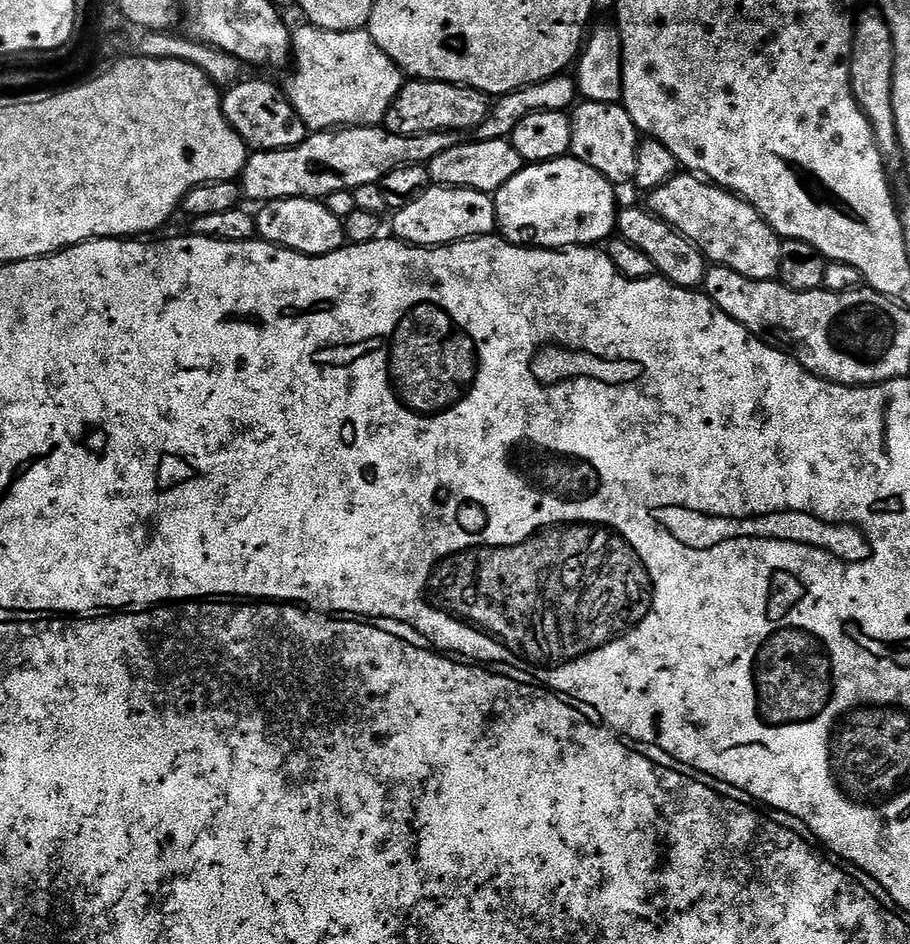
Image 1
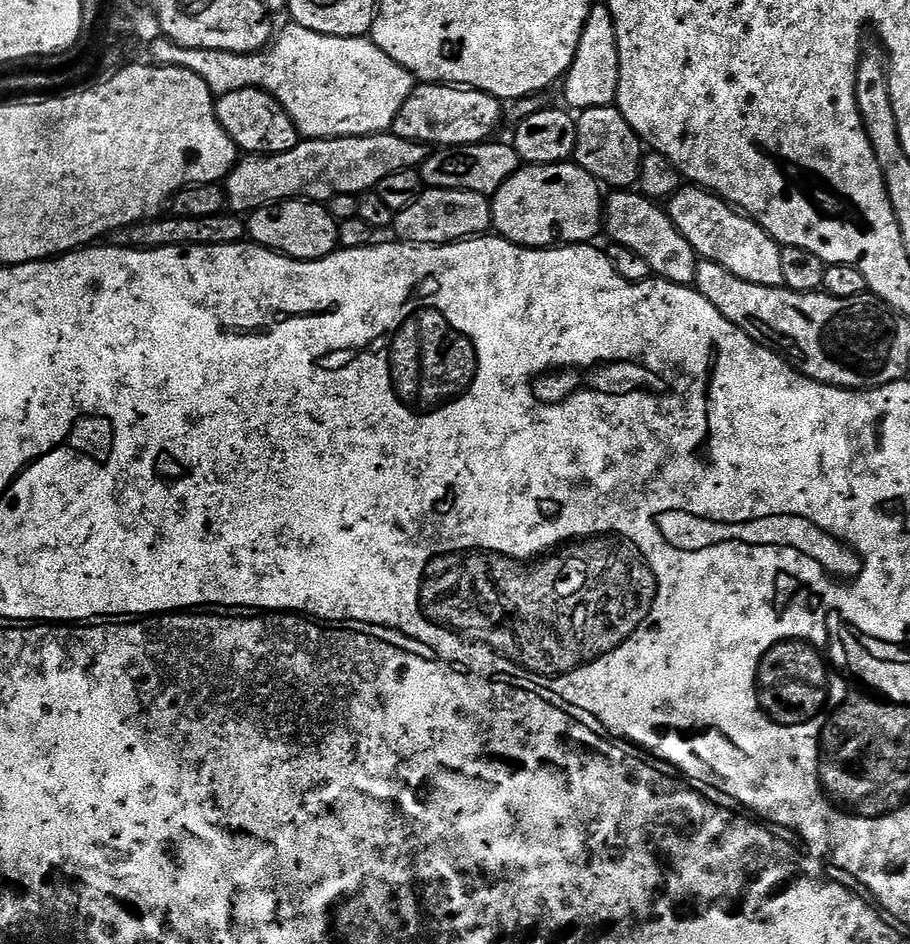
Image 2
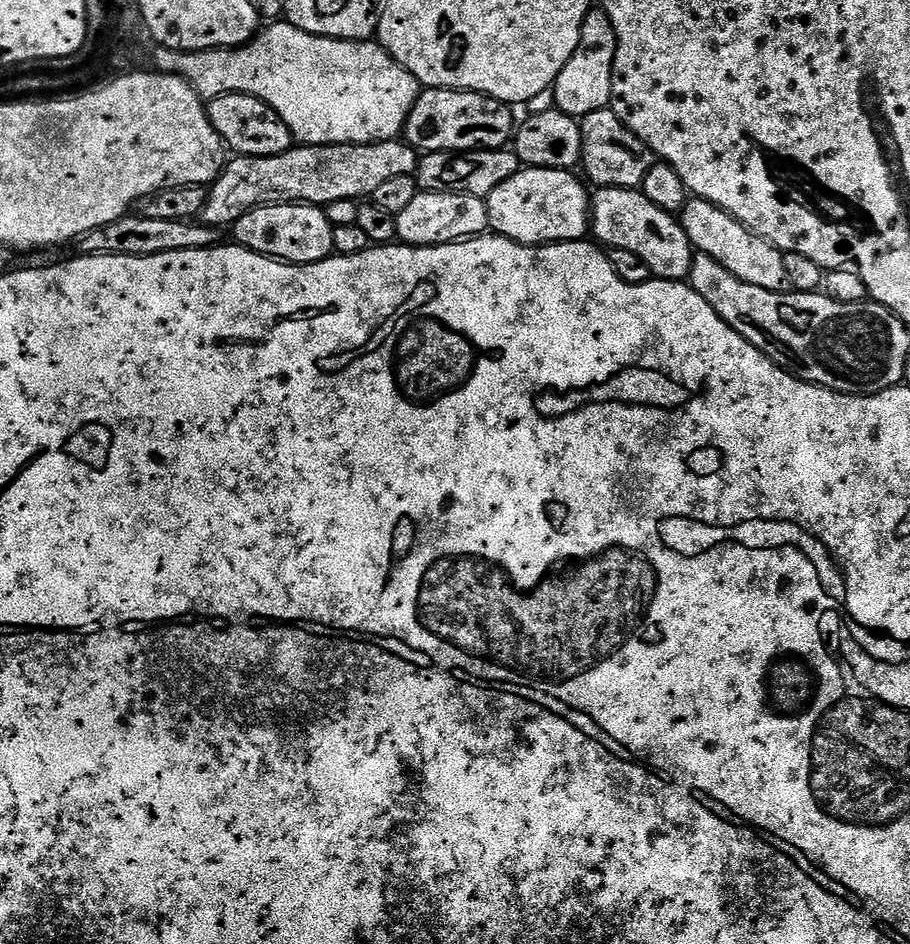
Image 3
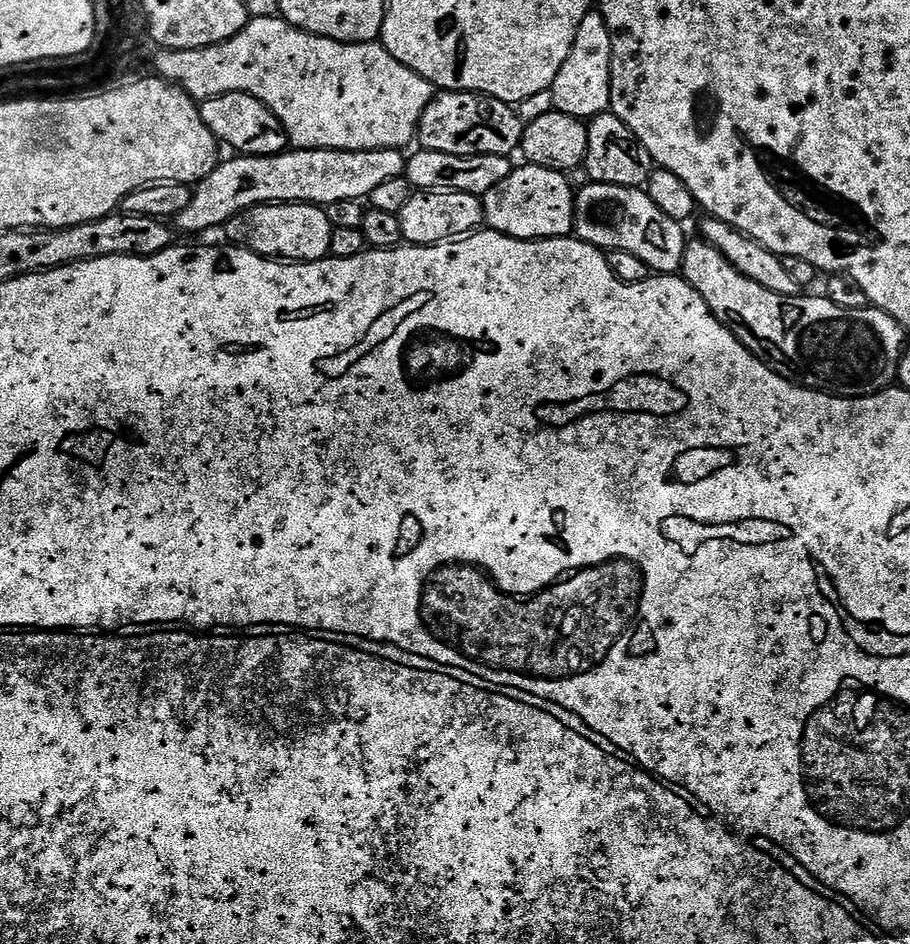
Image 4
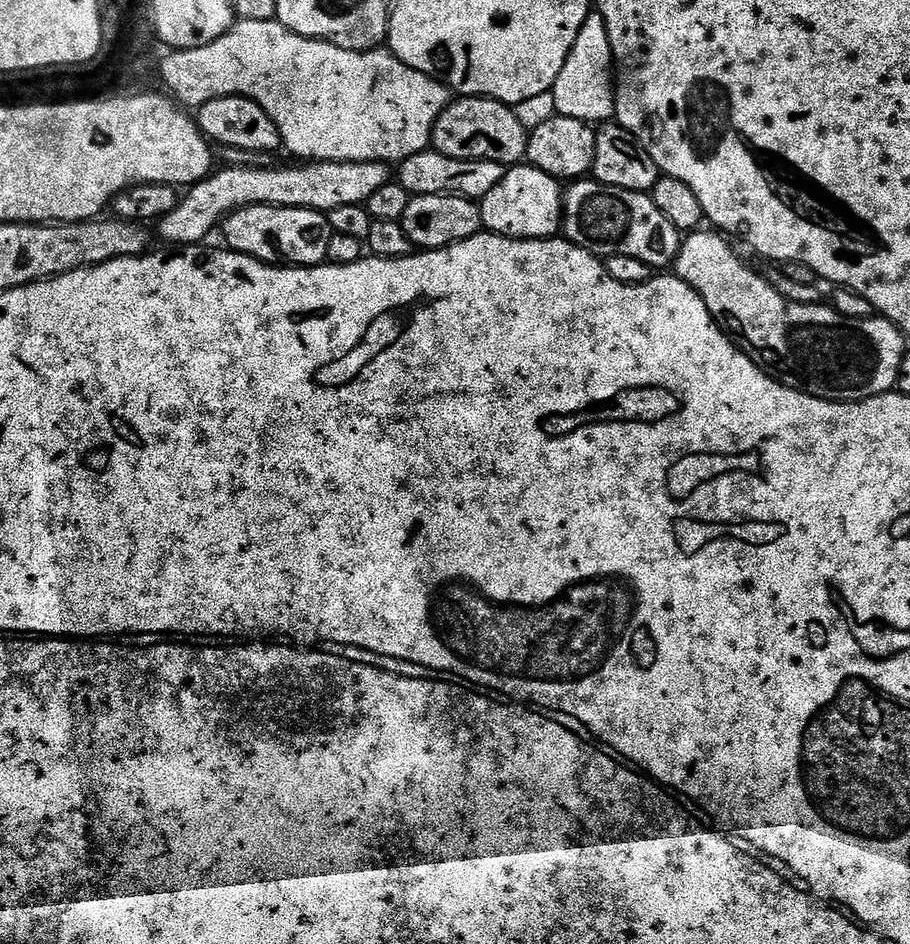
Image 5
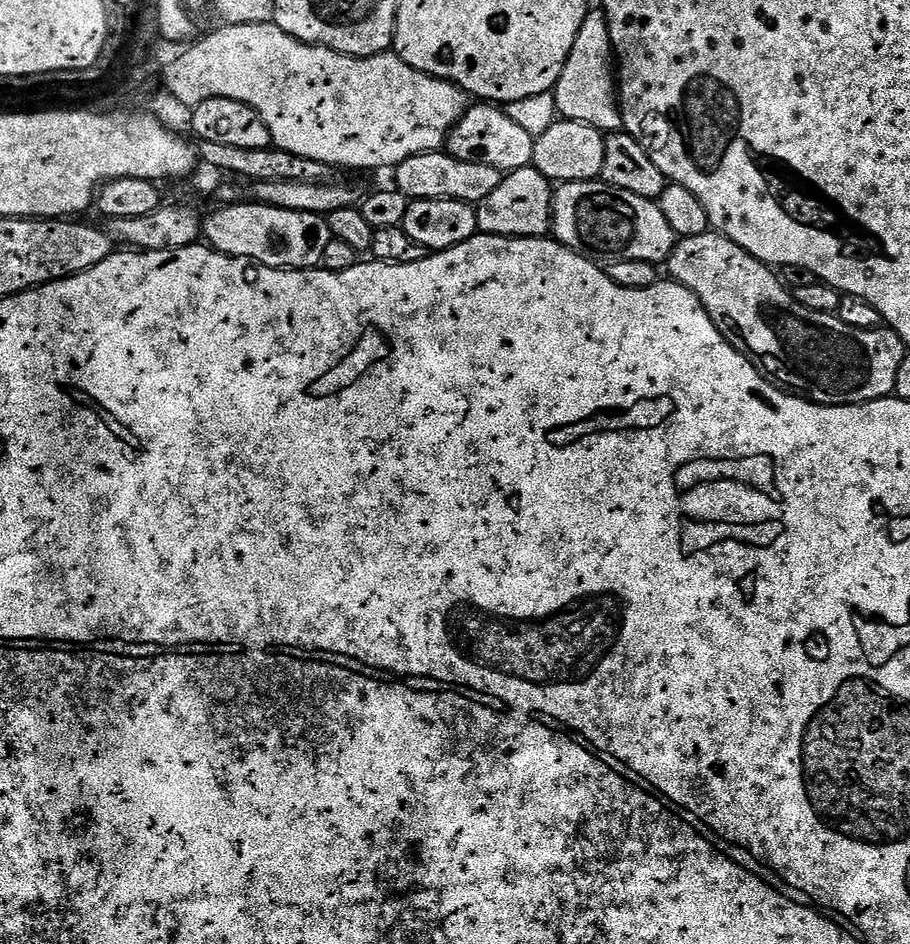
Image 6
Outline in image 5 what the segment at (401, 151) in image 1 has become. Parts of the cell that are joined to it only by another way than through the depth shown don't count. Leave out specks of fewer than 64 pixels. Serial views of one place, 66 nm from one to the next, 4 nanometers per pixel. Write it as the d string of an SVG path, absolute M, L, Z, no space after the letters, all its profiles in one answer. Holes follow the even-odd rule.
M318 160L297 163L297 168L241 168L224 166L213 171L205 180L191 185L177 199L174 210L158 221L160 236L171 246L200 246L211 228L219 229L223 221L240 208L255 204L273 204L279 208L313 208L327 213L334 206L367 205L370 194L390 182L389 165L378 162L338 162Z

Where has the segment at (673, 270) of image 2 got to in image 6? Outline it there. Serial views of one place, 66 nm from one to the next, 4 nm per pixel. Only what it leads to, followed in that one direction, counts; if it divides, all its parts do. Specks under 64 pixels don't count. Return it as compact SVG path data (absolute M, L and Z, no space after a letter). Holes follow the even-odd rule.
M599 178L586 182L570 182L555 189L550 232L559 244L565 244L570 250L582 252L589 258L608 256L612 260L637 260L657 266L667 261L678 239L674 230L670 230L670 222L666 222L657 201L630 194L630 190L618 190Z

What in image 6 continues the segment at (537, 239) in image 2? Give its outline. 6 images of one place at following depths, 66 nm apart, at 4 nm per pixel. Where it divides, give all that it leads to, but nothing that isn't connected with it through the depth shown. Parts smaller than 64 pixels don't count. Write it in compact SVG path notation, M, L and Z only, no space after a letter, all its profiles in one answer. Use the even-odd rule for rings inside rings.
M536 168L507 173L497 188L475 205L477 229L490 236L547 237L552 226L553 195L553 185Z

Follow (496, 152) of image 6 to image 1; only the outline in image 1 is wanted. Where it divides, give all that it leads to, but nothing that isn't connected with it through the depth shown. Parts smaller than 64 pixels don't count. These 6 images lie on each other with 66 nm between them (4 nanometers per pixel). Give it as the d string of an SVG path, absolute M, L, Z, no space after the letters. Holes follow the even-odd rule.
M417 80L405 83L384 116L383 127L394 136L417 136L427 132L454 132L479 128L490 111L490 100L476 88L447 84L441 80Z

